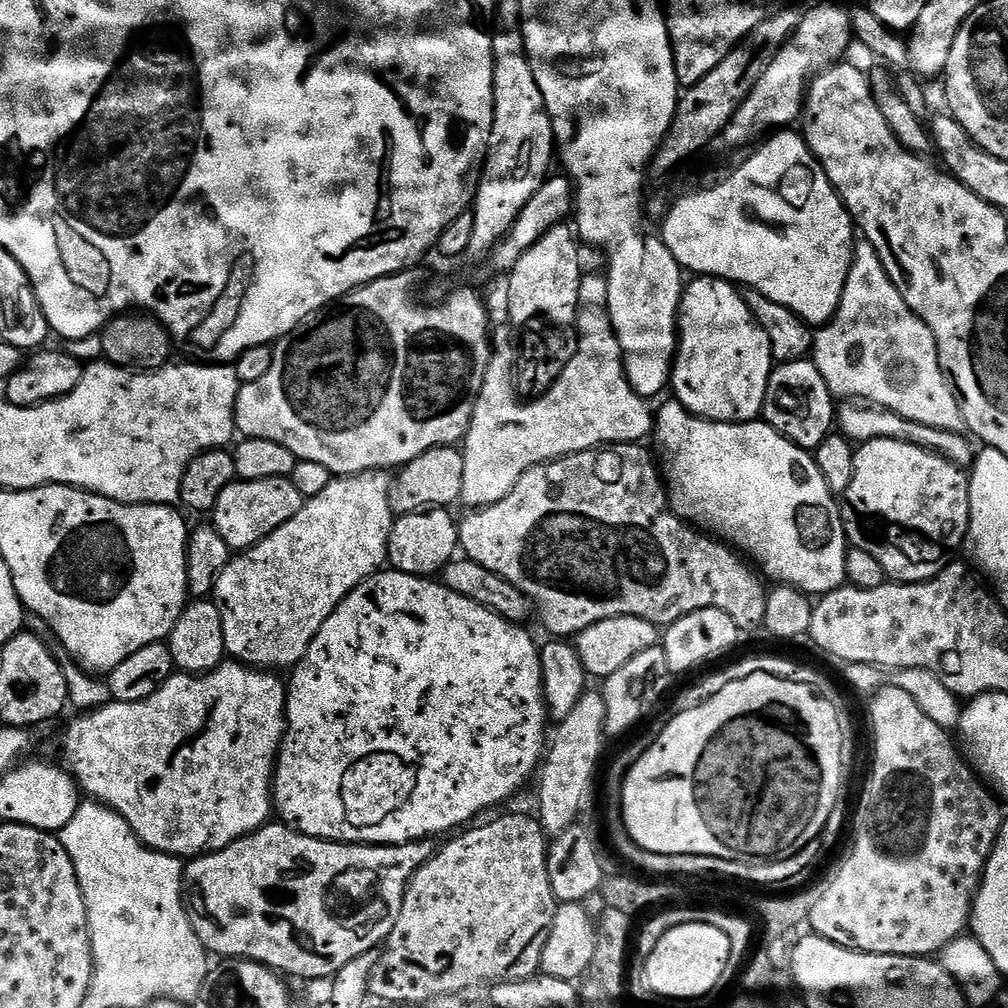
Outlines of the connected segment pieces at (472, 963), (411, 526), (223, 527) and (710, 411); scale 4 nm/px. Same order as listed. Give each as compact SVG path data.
M500 816L481 828L469 827L461 831L461 836L453 835L445 848L441 847L421 866L410 878L408 889L402 902L402 914L398 914L398 922L394 922L394 930L388 935L382 945L382 951L374 970L370 974L369 993L388 1004L416 1004L423 1006L430 998L438 998L442 994L451 996L464 996L465 994L476 994L479 988L491 989L494 984L506 984L528 980L540 972L542 950L546 946L546 938L550 934L550 926L554 922L554 914L558 907L558 901L554 890L550 886L548 874L548 846L546 833L539 819L532 816Z
M429 508L426 512L396 516L388 539L387 563L395 571L411 576L432 578L443 573L457 555L460 543L458 520L452 514L446 508Z
M287 476L282 478L262 478L261 480L242 480L237 478L233 484L222 490L216 505L210 513L210 523L222 534L226 546L233 550L252 548L262 542L278 526L290 522L294 514L304 504L305 498L298 494L294 482Z
M696 276L692 281L689 279L680 297L678 343L670 381L670 392L674 399L687 412L701 416L704 420L717 420L719 424L747 424L764 411L766 386L773 367L770 338L754 314L750 314L750 306L746 306L737 285L719 280L716 276Z

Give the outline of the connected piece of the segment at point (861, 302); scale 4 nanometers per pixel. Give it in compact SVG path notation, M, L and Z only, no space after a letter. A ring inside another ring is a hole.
M860 238L855 241L852 266L842 292L842 302L835 318L815 333L810 356L818 366L822 378L828 383L833 397L843 398L848 402L867 402L907 420L934 426L938 430L958 433L965 431L960 401L948 377L944 375L934 334L930 334L926 322L922 322L918 314L914 314L914 310L906 306L906 298L902 298L890 274L886 274L886 266L882 266L878 250L874 250L868 240Z

